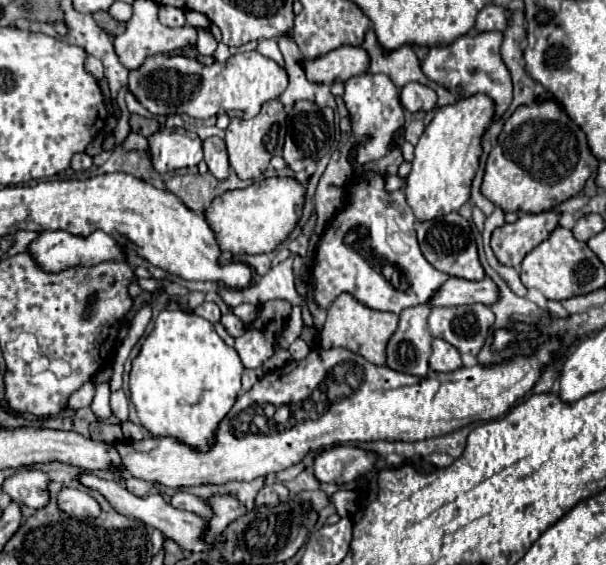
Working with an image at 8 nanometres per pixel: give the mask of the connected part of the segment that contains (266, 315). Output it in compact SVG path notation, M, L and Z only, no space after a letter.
M283 299L259 305L255 323L251 323L233 345L245 367L259 367L273 355L277 337L281 335L283 325L291 315L291 307L293 305Z

